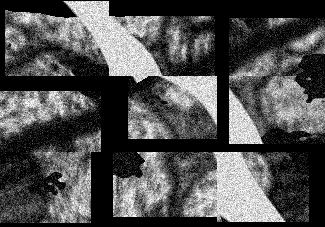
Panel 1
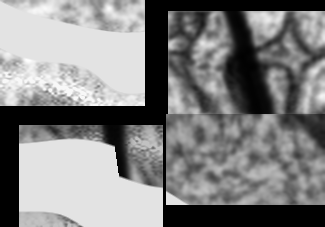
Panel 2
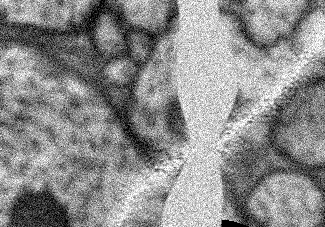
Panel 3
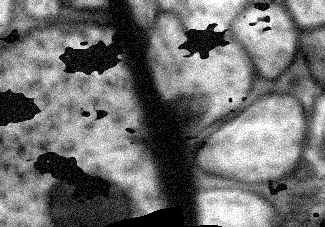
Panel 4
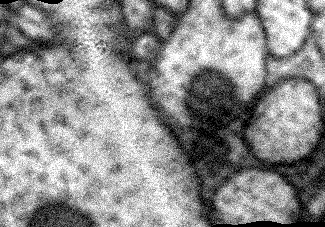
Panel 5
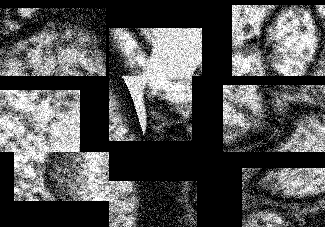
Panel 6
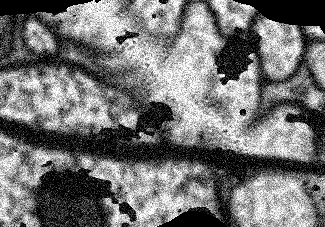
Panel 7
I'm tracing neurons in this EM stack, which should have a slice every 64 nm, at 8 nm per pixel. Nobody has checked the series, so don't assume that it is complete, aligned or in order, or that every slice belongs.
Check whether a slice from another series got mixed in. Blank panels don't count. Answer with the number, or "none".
none

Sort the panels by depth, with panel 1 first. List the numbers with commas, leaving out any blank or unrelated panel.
1, 6, 4, 3, 2, 5, 7

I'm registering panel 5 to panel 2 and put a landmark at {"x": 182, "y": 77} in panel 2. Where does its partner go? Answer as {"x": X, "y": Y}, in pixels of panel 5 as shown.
{"x": 143, "y": 98}

